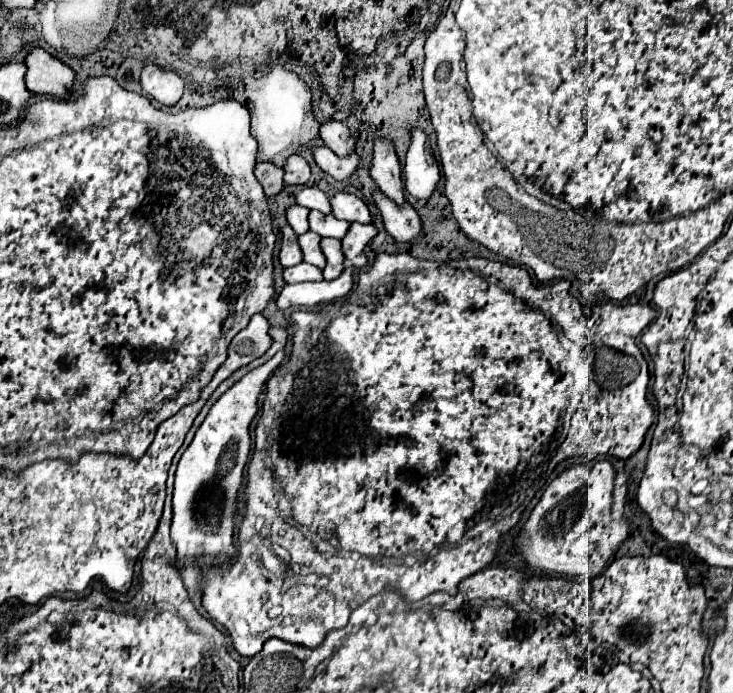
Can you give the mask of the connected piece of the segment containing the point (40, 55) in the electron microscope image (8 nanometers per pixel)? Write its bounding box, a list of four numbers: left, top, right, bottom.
[25,48,75,100]

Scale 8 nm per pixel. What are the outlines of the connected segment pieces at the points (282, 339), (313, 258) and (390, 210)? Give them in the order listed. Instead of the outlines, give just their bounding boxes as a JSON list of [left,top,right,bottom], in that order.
[[253,326,287,366],[299,230,327,270],[375,192,423,242]]

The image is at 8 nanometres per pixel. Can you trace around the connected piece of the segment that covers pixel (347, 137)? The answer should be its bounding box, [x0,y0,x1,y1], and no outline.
[319,120,357,156]

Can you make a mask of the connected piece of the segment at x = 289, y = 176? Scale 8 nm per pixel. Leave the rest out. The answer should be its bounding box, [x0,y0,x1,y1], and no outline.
[285,154,311,184]

